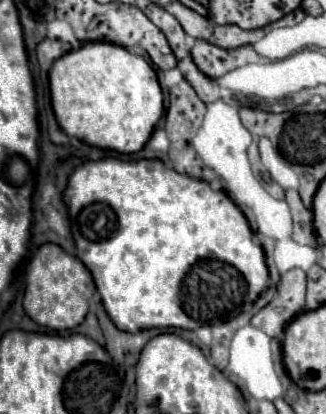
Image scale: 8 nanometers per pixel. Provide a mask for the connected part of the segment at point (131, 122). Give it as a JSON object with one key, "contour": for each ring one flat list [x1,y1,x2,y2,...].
{"contour":[[85,42,77,50,71,50,57,58,49,70,49,88,59,126,69,136,105,150,123,154,139,152,149,140,155,124,163,116,163,92,151,64,111,42]]}

